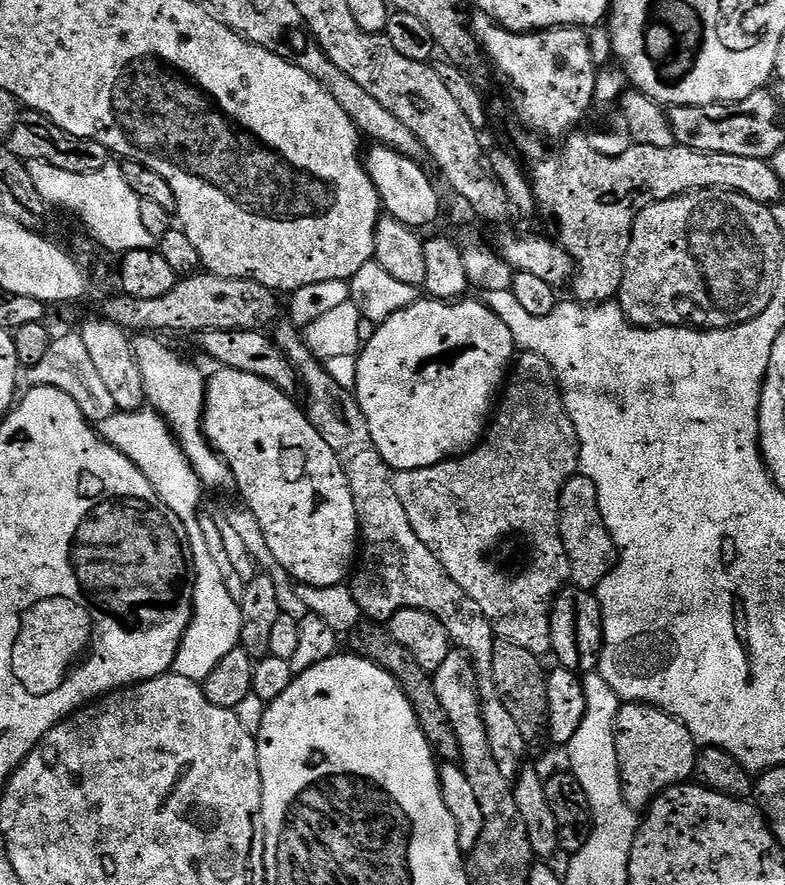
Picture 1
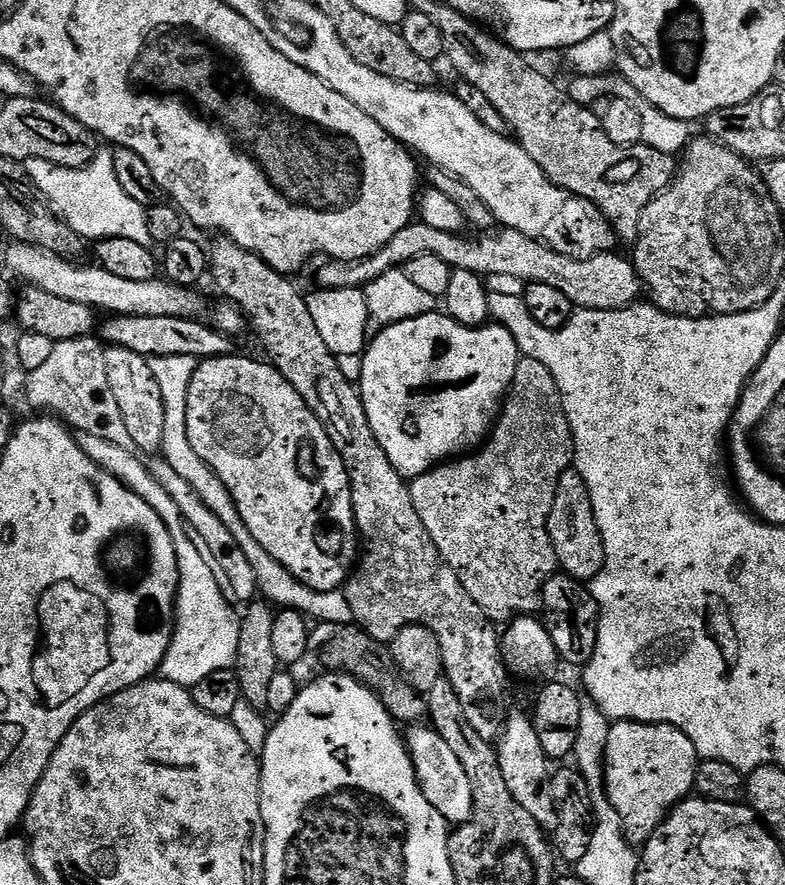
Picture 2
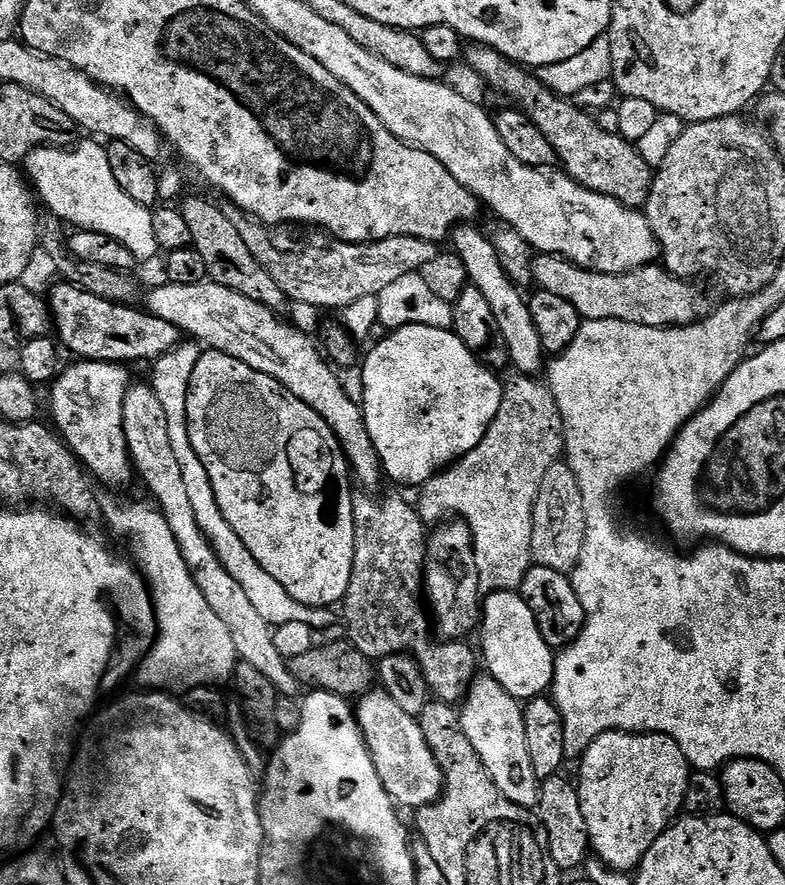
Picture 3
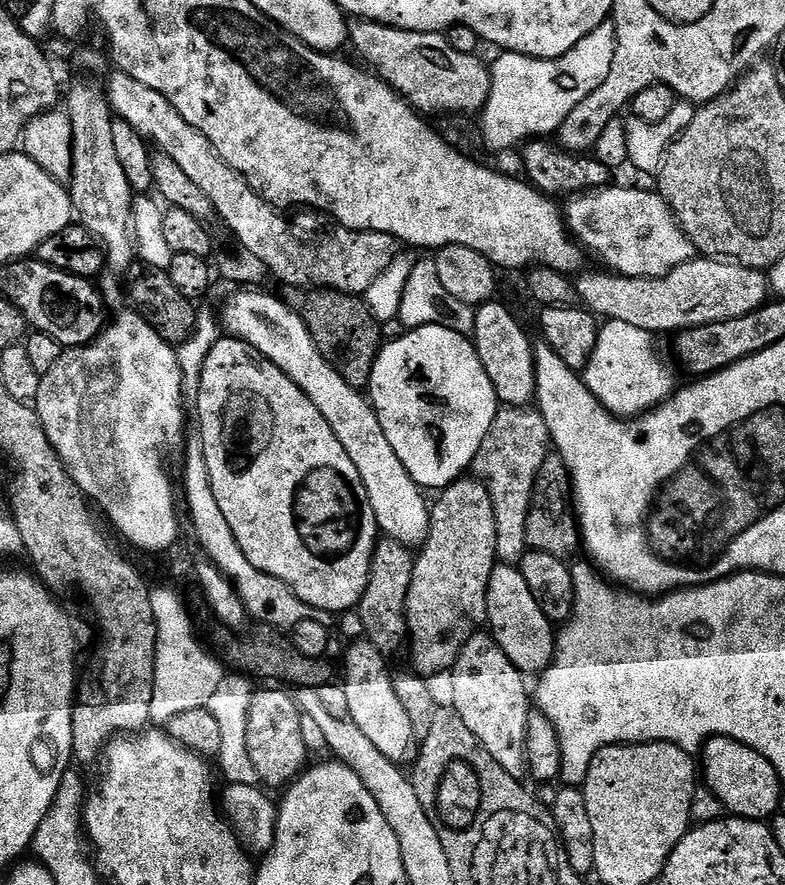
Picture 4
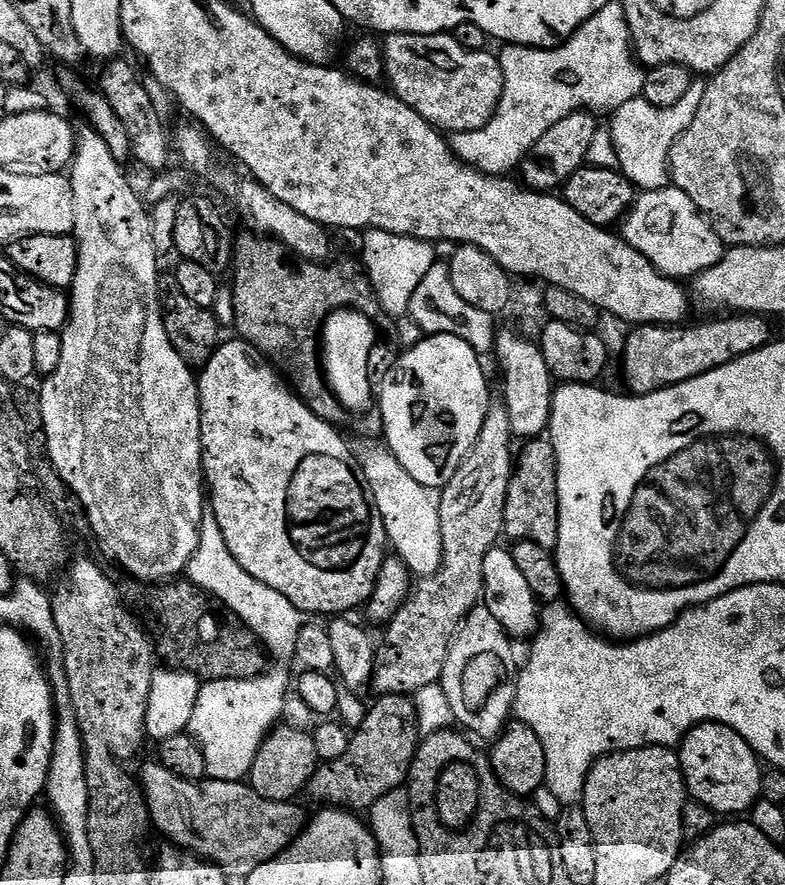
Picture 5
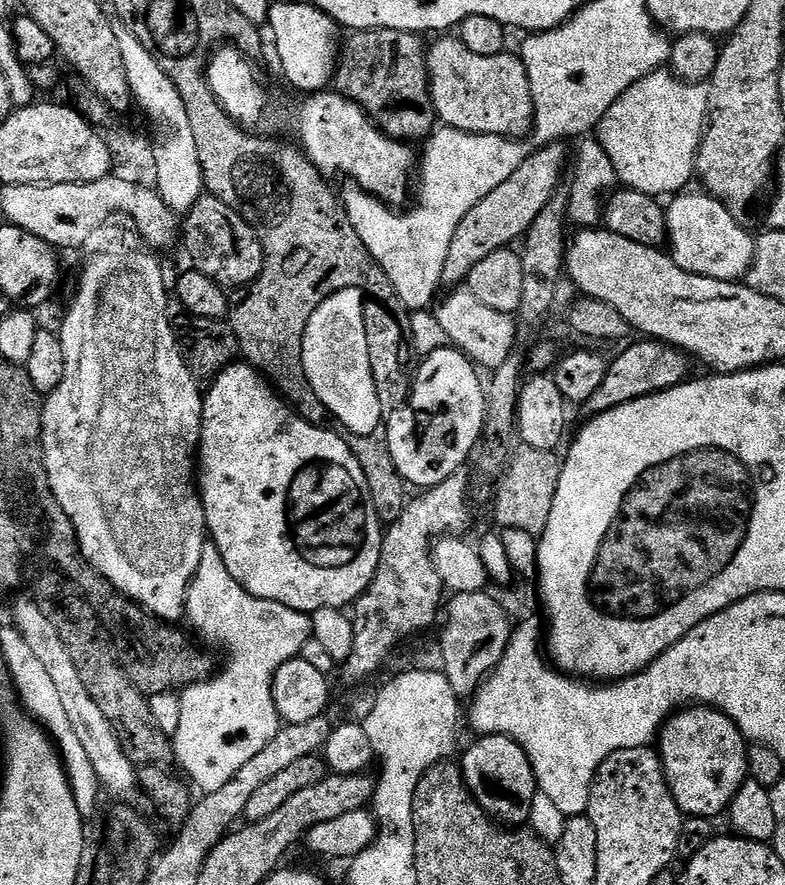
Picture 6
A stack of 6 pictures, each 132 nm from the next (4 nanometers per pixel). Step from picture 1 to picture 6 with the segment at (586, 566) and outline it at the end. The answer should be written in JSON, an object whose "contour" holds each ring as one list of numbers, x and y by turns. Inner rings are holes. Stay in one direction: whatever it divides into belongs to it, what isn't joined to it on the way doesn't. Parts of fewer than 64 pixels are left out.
{"contour":[[517,447,511,453,496,488,496,505,492,512,500,523,501,529,513,528,526,530,533,534,542,534,546,530,546,522,550,522,550,510,554,506,554,494,558,490,558,478,562,460,556,452,534,450]]}

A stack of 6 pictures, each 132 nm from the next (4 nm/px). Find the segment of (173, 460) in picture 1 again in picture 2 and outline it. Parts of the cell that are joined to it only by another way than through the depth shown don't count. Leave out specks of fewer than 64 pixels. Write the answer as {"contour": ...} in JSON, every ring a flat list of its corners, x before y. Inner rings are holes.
{"contour":[[76,432,75,437,86,458,90,458,98,466,102,466,102,470,114,474,114,478,118,478,127,488,134,490,134,494,138,494,138,498,142,498,142,502,149,504,154,514,158,514,158,518,166,522,166,530,170,530,170,538,174,538,174,554,178,554,180,585,176,588,176,615,172,641,160,663,159,679,169,680,191,690,209,674,232,668,238,654,240,616,232,609,233,601,226,595,218,579,217,569,210,563,205,549,194,539,193,533,179,512,178,504,170,498,167,490,155,481,151,467,145,462,143,464,135,451,122,449,105,439,94,438,90,433]]}

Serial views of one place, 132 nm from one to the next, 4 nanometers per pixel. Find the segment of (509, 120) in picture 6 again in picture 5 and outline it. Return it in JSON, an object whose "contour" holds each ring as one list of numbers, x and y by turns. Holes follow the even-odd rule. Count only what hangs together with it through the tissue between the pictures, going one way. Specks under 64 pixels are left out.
{"contour":[[393,32,385,35,382,40,382,59,384,62,384,71,387,79,392,79,390,85,391,91,402,102,406,102,406,106,410,106,418,114,422,114,422,118,426,118,426,122,430,122,433,128,439,130,444,134,451,134,454,132,473,132,482,126,486,126,491,122,492,116,496,113,496,107,500,105,502,98,502,90,504,89,504,71,500,65,499,59,495,55,491,56,491,51,485,50,483,52,471,52,462,46,456,44,456,39,451,34,437,34,435,36,415,36,409,32]]}

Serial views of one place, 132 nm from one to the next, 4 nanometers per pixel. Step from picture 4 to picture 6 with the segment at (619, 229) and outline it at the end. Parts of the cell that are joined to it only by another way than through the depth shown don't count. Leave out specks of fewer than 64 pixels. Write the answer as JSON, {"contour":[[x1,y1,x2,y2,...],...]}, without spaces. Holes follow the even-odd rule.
{"contour":[[688,194,677,195,664,213,664,222,668,227,666,244,672,261,682,270,715,280,736,282,747,277,756,245,753,237,748,237,747,230,740,225,743,223,729,212,721,200,707,194,684,195]]}

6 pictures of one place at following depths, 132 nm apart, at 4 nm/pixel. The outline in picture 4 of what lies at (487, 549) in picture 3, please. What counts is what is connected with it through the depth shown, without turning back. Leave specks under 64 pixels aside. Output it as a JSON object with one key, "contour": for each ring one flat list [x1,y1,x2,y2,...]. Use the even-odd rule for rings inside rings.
{"contour":[[532,406,526,408,501,407,482,442,471,466,475,479,483,481,492,499,496,519,496,554,505,565,515,565,524,557,526,518,532,508,532,490,538,470,550,455,550,437,542,414]]}

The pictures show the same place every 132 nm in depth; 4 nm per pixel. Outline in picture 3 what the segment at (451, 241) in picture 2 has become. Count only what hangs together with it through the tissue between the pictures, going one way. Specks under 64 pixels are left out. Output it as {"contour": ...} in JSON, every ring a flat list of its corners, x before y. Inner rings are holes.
{"contour":[[235,206,227,209,230,222,238,230,242,242,250,249,250,254,270,270,270,278,278,282,289,301,309,304,312,308,337,308,343,310,358,298,379,297,390,282,406,278,406,274,419,272,430,258,434,258,438,248,431,240,417,236,388,236,385,240,369,240,367,244,345,244,343,240,333,239,324,248,304,248,301,252,294,249,279,248,272,241,267,227,259,220],[540,254,535,257,532,273,535,283,543,291,558,294,566,298,566,302,574,302,584,320,621,320,670,328,674,324,693,324,695,320,703,320,710,311,710,303,695,288,695,283,680,279,659,263,620,274,604,274,580,268,565,256]]}

